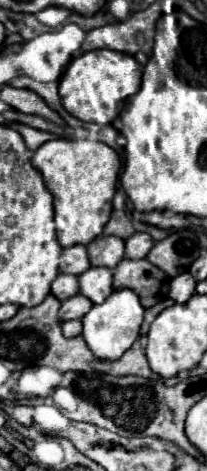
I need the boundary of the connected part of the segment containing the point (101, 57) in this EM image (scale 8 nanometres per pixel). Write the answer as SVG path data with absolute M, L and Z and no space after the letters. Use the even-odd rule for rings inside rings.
M92 50L74 58L60 78L60 98L64 108L82 122L110 124L122 110L124 100L140 90L142 66L130 54L112 50Z

